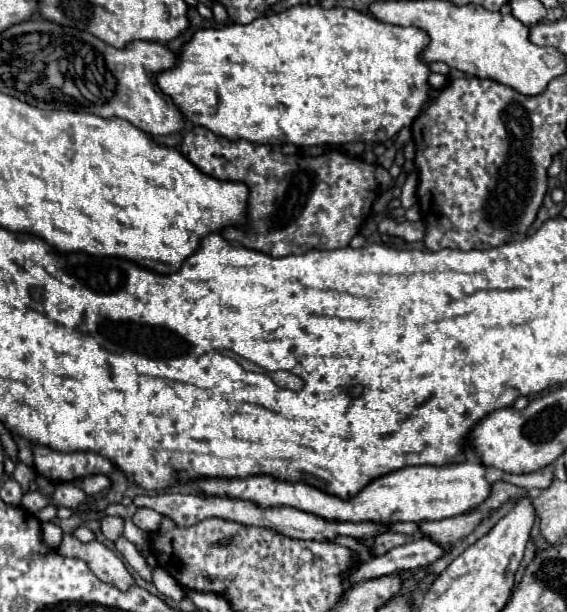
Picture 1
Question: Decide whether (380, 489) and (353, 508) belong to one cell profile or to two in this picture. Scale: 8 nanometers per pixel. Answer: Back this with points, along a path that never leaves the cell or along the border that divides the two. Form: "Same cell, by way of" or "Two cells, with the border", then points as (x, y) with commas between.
Same cell, by way of (368, 504)

